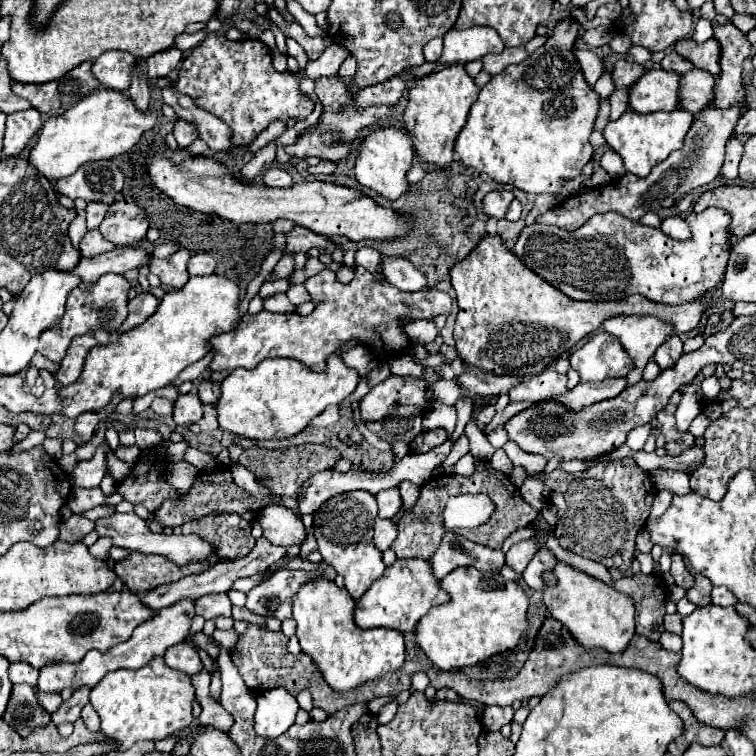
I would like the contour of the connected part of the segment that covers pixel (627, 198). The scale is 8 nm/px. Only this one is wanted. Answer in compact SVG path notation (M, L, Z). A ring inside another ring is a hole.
M710 105L706 111L700 111L698 119L694 119L694 125L688 131L684 145L676 153L670 153L670 157L666 161L656 165L656 169L652 169L652 173L648 177L642 179L642 177L628 173L626 177L614 179L596 191L592 189L590 193L578 193L574 197L564 199L562 205L546 211L538 221L556 225L566 231L576 231L594 213L616 211L632 221L638 221L646 211L658 211L662 207L668 209L668 207L676 205L680 201L680 197L690 193L694 187L702 187L702 185L710 183L714 177L718 177L720 165L724 163L726 141L732 137L732 131L740 117L742 117L740 105L734 105L732 109L722 109L722 111L714 109L714 105Z

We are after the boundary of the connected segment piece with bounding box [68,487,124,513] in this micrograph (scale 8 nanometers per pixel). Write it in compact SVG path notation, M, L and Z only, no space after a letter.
M76 487L68 499L68 507L74 511L74 513L82 513L86 509L94 509L96 505L118 505L124 498L120 493L114 493L112 497L106 497L98 487L96 489L80 489Z

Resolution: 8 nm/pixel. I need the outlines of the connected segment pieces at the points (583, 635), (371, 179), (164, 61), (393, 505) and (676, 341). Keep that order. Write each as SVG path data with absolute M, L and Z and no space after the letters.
M564 563L554 567L556 587L544 589L544 605L552 617L560 621L568 633L584 649L604 649L608 653L622 653L634 637L634 601L626 593L618 593L614 587L588 577Z
M394 127L372 131L372 135L364 139L362 149L358 151L356 179L358 179L358 183L374 189L384 199L396 201L410 187L410 183L406 179L406 173L412 167L412 161L414 161L414 147L412 147L410 135L406 135L404 131L394 129Z
M172 47L172 49L164 51L164 53L156 53L156 55L148 57L146 63L148 63L150 79L154 81L158 77L166 77L178 65L180 59L182 59L182 51L176 49L176 47Z
M396 487L380 491L376 495L376 499L378 499L378 507L380 507L380 517L384 517L384 519L392 519L402 507L400 489L396 489Z
M670 337L656 353L654 353L654 361L660 365L660 369L668 369L668 367L674 367L676 361L680 359L682 355L682 341L680 337Z

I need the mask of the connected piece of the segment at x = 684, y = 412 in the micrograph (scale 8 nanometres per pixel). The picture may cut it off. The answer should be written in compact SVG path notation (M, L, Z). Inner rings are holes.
M688 385L682 389L682 401L676 409L676 425L680 431L688 431L692 419L702 413L704 403L702 403L702 399L698 399L696 391L698 389L694 385Z

